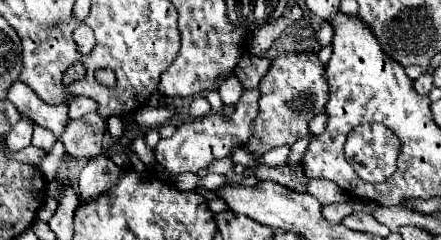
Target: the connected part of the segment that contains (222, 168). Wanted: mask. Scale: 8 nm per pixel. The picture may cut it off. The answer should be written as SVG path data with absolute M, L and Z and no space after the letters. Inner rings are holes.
M235 147L235 149L233 149L233 151L231 151L231 153L227 157L225 157L225 159L216 160L213 163L211 163L207 167L208 172L209 173L224 174L224 175L231 172L234 167L231 157L237 148L238 147Z

